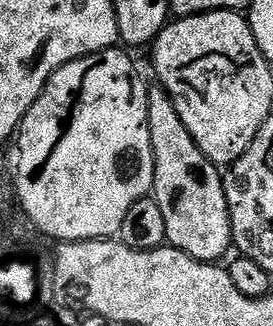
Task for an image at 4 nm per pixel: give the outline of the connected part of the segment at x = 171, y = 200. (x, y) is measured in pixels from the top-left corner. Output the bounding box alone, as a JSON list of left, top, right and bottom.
[147,88,233,262]

